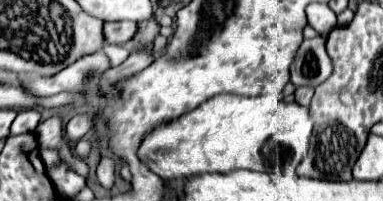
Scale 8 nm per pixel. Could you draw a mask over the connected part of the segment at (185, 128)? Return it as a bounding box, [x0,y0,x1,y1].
[137,94,311,180]

